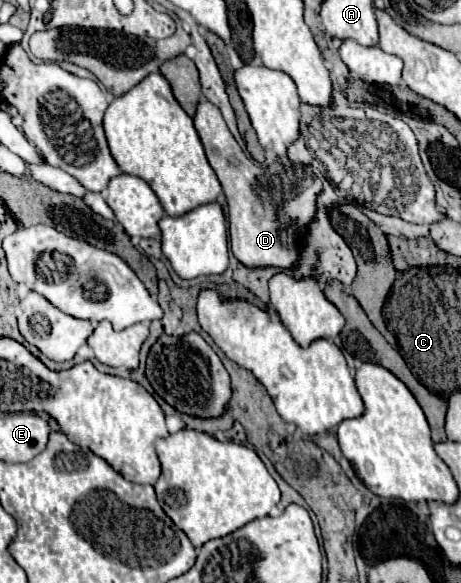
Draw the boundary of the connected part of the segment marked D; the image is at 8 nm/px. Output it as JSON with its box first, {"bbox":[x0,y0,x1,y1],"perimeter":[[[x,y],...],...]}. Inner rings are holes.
{"bbox":[193,98,323,270],"perimeter":[[[205,98],[197,106],[197,114],[193,122],[205,146],[207,160],[215,170],[223,186],[223,192],[227,196],[229,236],[235,258],[247,268],[273,266],[281,270],[295,270],[299,258],[299,240],[301,236],[305,236],[309,224],[315,218],[317,194],[323,192],[323,182],[319,178],[313,178],[315,172],[311,170],[311,166],[303,166],[303,164],[265,166],[253,160],[255,170],[249,170],[249,166],[241,166],[241,162],[245,160],[241,158],[241,146],[237,144],[233,134],[229,134],[229,128],[225,126],[225,120],[217,110],[217,106],[213,106]],[[299,178],[305,182],[305,190],[301,190],[301,194],[293,194],[287,198],[287,180],[297,182]],[[281,196],[285,202],[281,202]],[[275,206],[279,206],[279,210],[275,210]]]}

